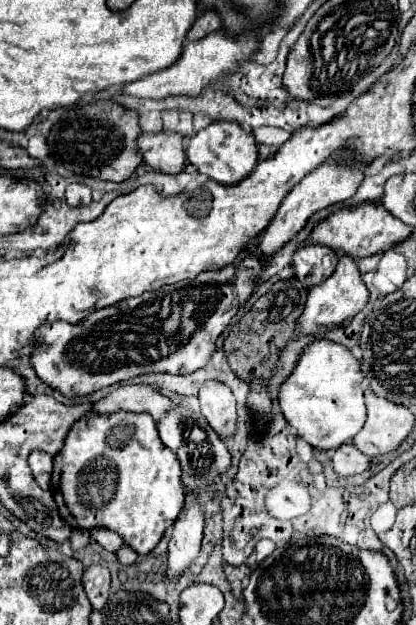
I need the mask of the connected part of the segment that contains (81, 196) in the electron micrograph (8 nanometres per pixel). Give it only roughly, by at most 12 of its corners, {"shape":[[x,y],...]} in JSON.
{"shape":[[83,183],[67,187],[65,197],[71,207],[89,205],[91,189]]}

